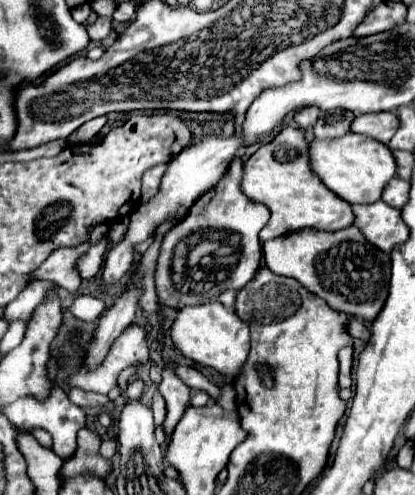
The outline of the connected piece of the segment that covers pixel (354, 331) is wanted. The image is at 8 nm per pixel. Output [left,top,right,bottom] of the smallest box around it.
[348,318,372,342]

